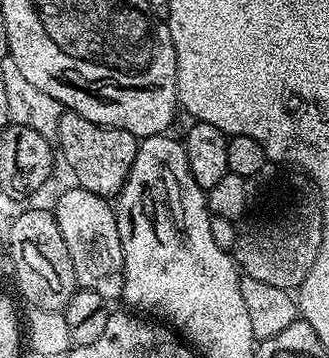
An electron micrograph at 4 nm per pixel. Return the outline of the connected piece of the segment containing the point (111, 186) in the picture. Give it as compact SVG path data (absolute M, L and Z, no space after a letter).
M66 110L60 116L56 146L60 151L61 161L63 158L67 168L74 173L74 178L78 181L75 183L81 189L109 199L124 188L128 172L132 172L132 164L136 160L139 141L132 132L124 132L111 126L97 126L76 111Z

